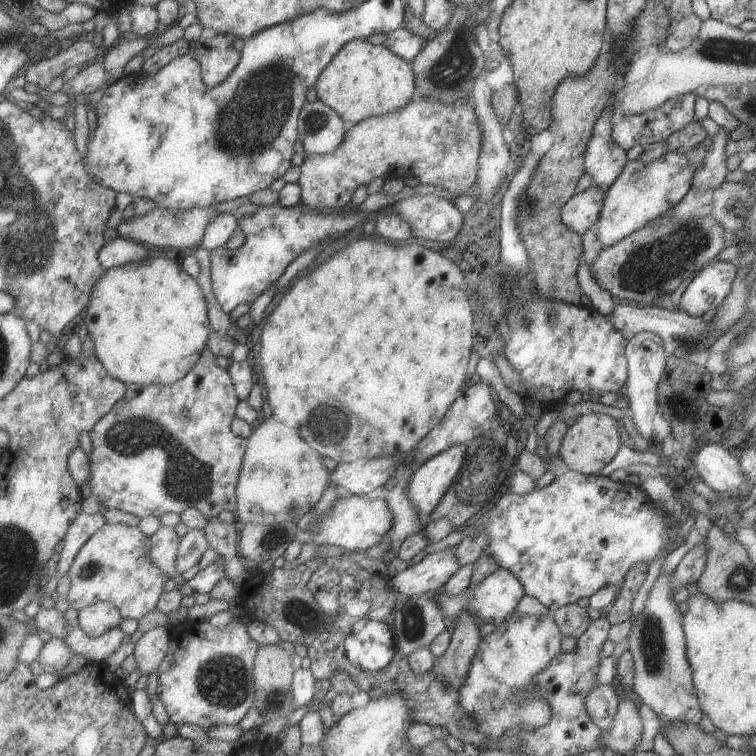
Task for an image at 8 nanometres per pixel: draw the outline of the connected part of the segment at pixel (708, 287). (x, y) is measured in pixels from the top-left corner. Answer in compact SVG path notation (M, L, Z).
M715 261L705 265L687 284L676 308L689 316L706 317L723 302L735 274L736 267L728 262Z

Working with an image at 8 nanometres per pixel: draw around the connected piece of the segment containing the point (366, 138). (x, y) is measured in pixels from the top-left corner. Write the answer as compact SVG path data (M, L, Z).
M417 97L409 100L401 110L385 116L376 116L350 125L344 143L329 154L309 154L302 163L302 174L298 181L301 188L301 201L311 208L347 207L359 186L369 184L373 179L382 177L394 179L406 176L417 178L420 184L431 184L450 192L451 196L462 198L472 193L478 169L478 154L481 148L481 128L473 105L457 100L455 104L443 104L433 98Z

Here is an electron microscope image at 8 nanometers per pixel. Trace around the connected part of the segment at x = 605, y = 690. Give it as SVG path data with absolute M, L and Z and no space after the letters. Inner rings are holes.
M597 683L593 690L585 694L585 710L598 729L609 732L611 721L615 716L619 698L613 684Z

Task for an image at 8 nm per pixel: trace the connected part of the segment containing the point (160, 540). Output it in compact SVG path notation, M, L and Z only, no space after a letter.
M161 525L160 528L151 536L150 555L153 562L161 569L169 578L175 578L179 588L186 582L181 576L181 572L177 570L177 555L182 538L177 536L174 527Z

